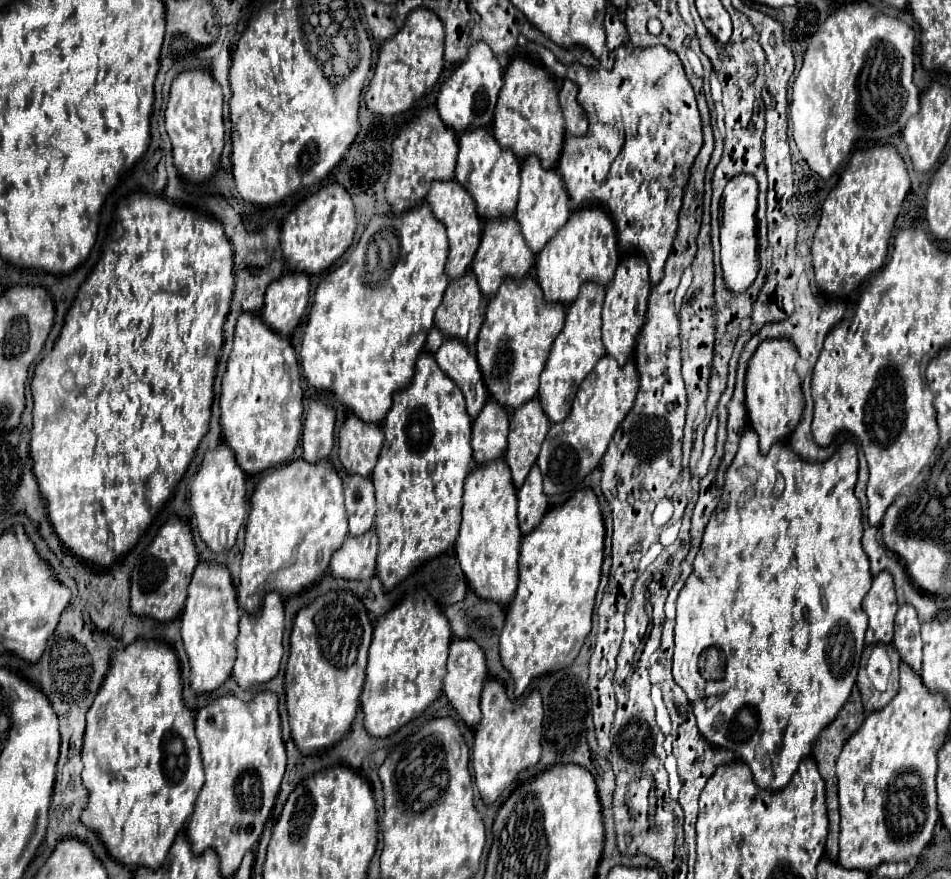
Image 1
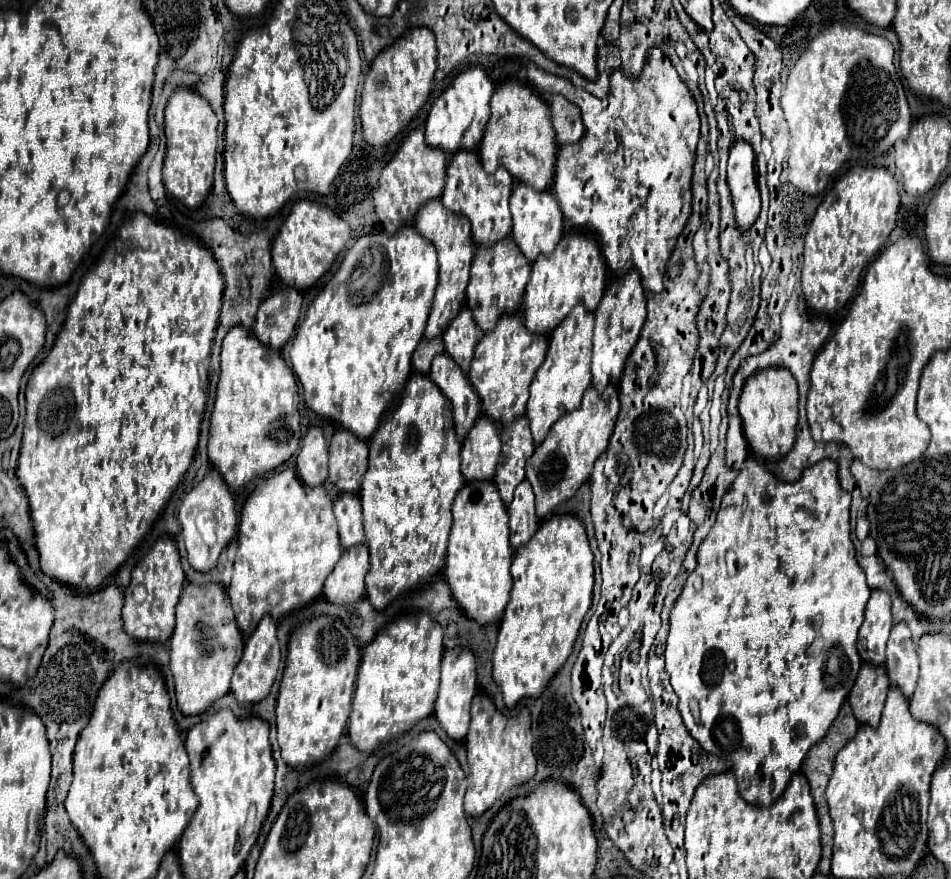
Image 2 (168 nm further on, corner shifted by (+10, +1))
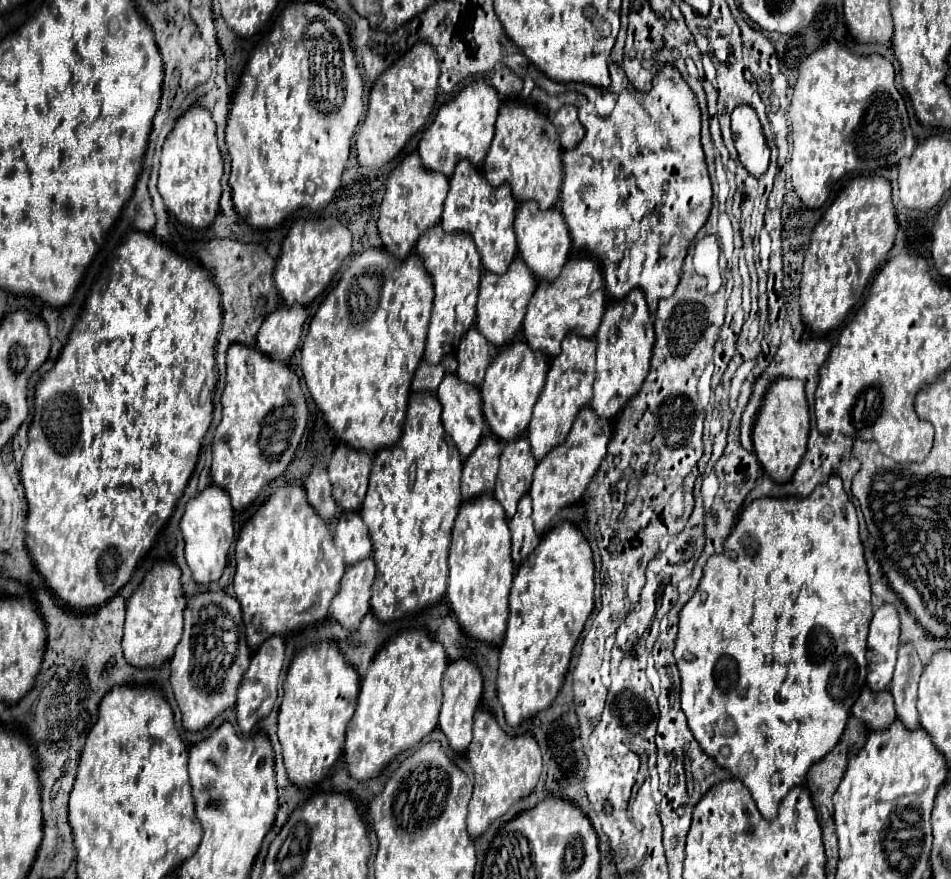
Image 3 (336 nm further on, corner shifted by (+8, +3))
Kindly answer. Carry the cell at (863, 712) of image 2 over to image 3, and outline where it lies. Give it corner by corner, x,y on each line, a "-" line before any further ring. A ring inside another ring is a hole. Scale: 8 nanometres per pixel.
863,686
863,692
855,700
851,712
867,728
871,728
871,730
885,730
895,720
893,696
891,696
889,690
871,692
871,688

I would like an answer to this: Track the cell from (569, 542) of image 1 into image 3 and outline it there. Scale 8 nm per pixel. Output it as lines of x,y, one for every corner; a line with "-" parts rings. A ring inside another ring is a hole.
563,522
541,536
539,546
527,560
519,566
513,588
509,594
509,626
499,652
499,672
497,672
497,694
505,712
509,726
519,726
519,722
535,716
551,704
563,684
565,672
569,668
569,658
575,642
579,640
583,626
593,612
593,554
589,542
573,522

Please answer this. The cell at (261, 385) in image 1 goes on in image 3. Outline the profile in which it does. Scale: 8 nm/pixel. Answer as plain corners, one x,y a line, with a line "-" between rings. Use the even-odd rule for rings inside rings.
233,344
231,352
227,352
227,384
221,396
221,404
223,418
213,440
211,480
215,486
229,492
235,510
243,510
253,504
263,486
275,480
293,460
309,418
307,402
301,392
297,374
287,364
279,364
279,360
269,360
269,356
263,356
255,346
243,348
243,344

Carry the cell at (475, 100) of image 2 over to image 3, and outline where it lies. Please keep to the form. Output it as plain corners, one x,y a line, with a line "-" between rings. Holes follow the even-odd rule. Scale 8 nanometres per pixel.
475,80
465,86
453,100
437,110
431,126
423,132
419,142
419,156
423,166
435,172
443,172
445,176
453,174
453,168
459,160
471,160
473,166
481,166
493,140
499,106
499,94
485,80

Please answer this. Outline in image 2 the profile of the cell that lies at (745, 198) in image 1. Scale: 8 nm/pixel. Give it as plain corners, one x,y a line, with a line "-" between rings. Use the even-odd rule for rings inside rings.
743,138
735,140
727,164
727,180
733,196
735,218
741,230
747,230
759,216
761,192
757,186
755,152

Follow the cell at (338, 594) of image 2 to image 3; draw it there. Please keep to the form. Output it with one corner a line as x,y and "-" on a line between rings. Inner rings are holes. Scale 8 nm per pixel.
371,556
359,564
347,566
339,592
331,602
331,616
345,628
355,630
369,610
371,584
375,578
375,562

